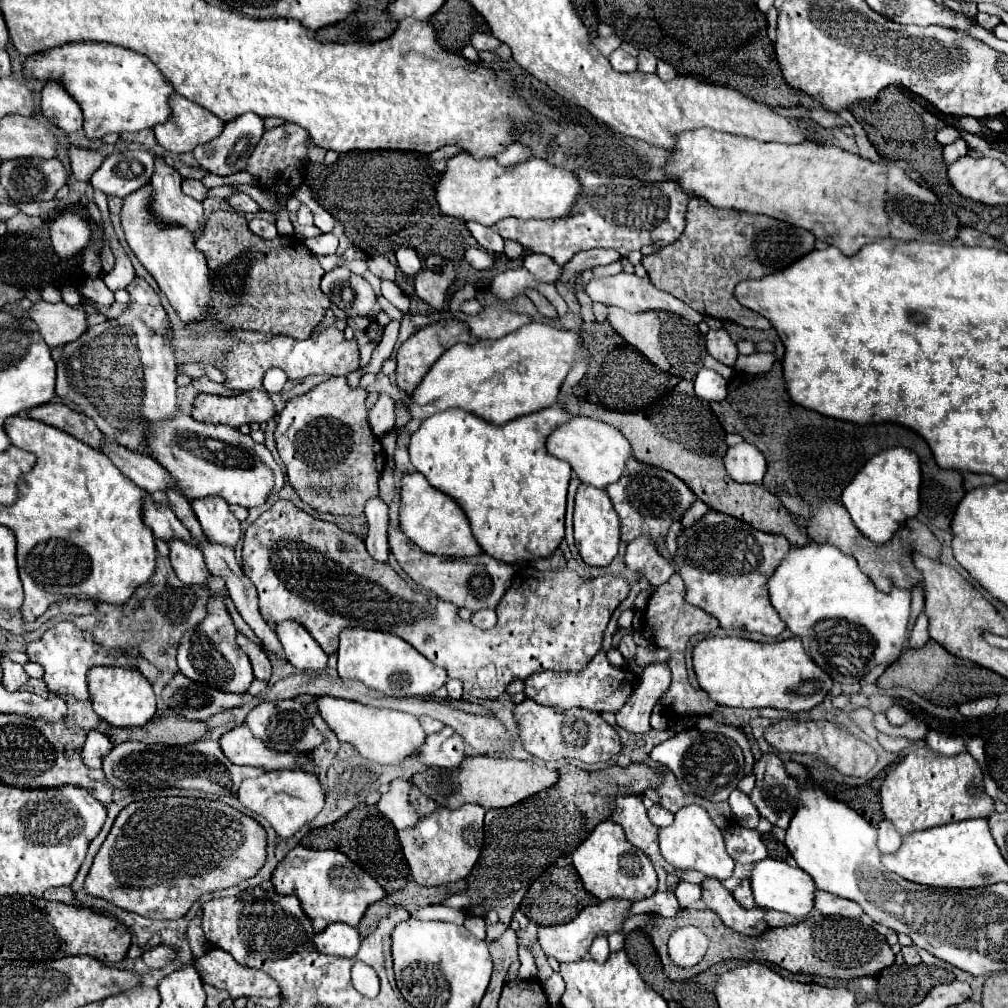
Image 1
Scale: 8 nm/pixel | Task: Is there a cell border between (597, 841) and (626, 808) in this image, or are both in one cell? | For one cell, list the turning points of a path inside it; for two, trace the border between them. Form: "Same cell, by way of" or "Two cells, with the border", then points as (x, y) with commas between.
Two cells, with the border (610, 819), (623, 827), (627, 841), (641, 849), (641, 851), (644, 851), (652, 862)

